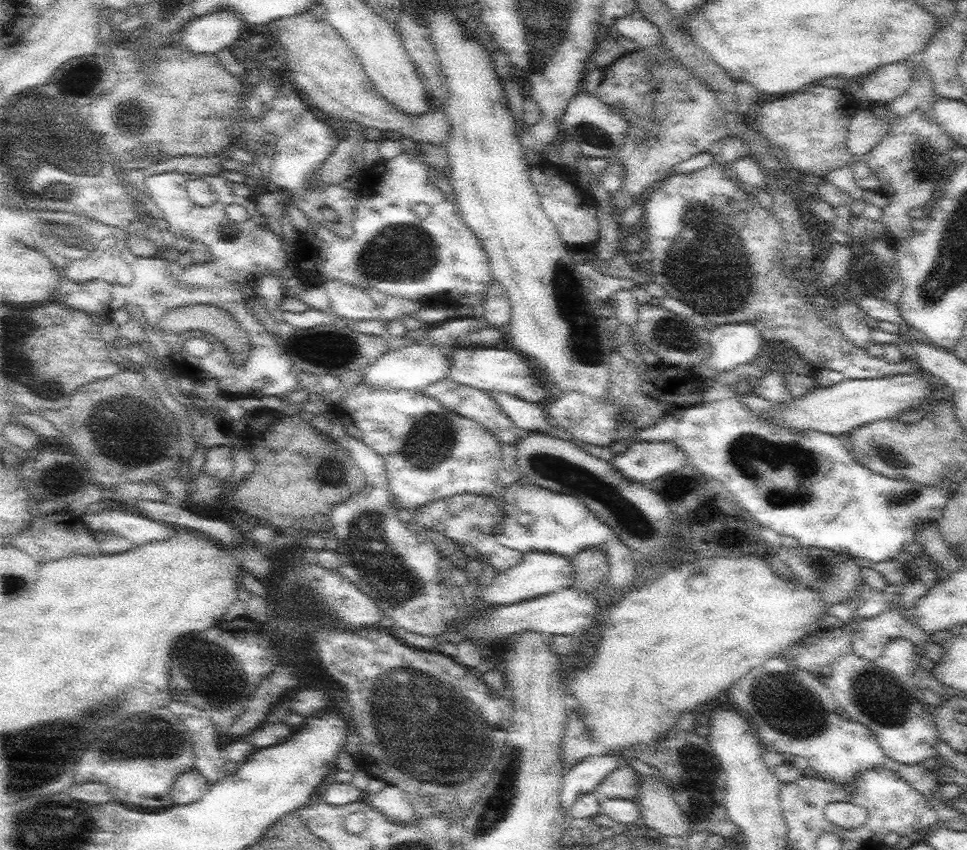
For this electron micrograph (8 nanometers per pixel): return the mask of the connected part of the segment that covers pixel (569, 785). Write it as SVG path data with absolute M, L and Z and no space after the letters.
M601 753L598 756L588 756L580 760L574 768L566 771L563 777L560 800L562 802L562 814L567 816L580 795L594 790L618 768L615 754Z

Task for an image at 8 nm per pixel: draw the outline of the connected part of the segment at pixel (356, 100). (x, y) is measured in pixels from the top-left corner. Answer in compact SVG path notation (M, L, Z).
M307 10L286 19L268 24L276 41L286 48L288 69L292 71L294 86L304 96L312 111L321 114L328 122L338 126L348 123L360 123L364 127L382 130L396 130L402 137L410 138L422 145L445 145L450 139L450 118L444 110L426 111L420 115L408 115L388 102L374 88L370 78L363 70L361 60L347 44L347 41L329 24L327 19L317 20Z

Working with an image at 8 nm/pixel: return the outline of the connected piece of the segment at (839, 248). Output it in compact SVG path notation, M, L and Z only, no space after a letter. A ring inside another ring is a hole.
M833 243L829 249L827 258L823 261L823 269L815 279L818 290L824 290L837 284L838 280L846 276L850 270L854 258L854 243L840 244Z

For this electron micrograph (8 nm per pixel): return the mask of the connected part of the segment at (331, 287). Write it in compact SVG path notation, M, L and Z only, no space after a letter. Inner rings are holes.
M340 280L326 282L330 308L350 320L378 320L382 306L377 305L368 291L354 284L344 284Z

